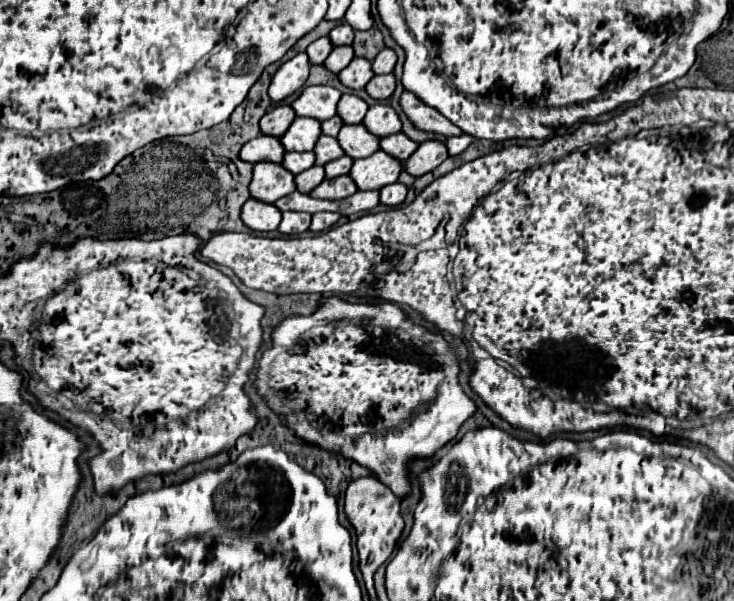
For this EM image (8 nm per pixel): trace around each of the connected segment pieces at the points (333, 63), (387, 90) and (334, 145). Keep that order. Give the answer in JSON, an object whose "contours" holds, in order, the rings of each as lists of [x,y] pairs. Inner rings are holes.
{"contours":[[[[336,46],[332,52],[330,52],[330,56],[324,60],[324,68],[326,70],[330,70],[330,72],[334,72],[334,74],[338,74],[340,70],[344,70],[348,64],[350,64],[350,60],[354,58],[354,50],[352,50],[352,46]]],[[[382,74],[382,76],[374,76],[368,84],[366,84],[366,92],[370,98],[374,100],[386,100],[392,96],[396,88],[396,80],[394,74]]],[[[320,136],[316,146],[314,146],[314,154],[316,154],[316,164],[324,166],[340,156],[344,156],[340,144],[336,142],[336,138],[328,138],[328,136]]]]}

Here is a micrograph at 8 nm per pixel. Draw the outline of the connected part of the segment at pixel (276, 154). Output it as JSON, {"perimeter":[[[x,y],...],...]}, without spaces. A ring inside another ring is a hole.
{"perimeter":[[[258,136],[246,142],[240,150],[240,160],[256,164],[256,162],[276,162],[280,164],[284,156],[284,148],[280,146],[278,138],[272,136]]]}

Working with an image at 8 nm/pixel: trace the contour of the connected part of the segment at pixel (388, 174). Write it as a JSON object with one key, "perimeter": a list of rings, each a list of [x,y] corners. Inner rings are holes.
{"perimeter":[[[378,150],[368,158],[354,160],[354,166],[348,176],[356,182],[358,190],[380,190],[388,184],[394,184],[400,172],[402,172],[402,162]]]}

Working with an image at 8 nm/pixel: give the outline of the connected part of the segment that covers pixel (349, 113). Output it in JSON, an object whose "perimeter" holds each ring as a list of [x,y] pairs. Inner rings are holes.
{"perimeter":[[[344,94],[338,102],[336,114],[342,118],[344,124],[360,124],[366,110],[368,110],[368,104],[362,98],[358,98],[354,94]]]}

